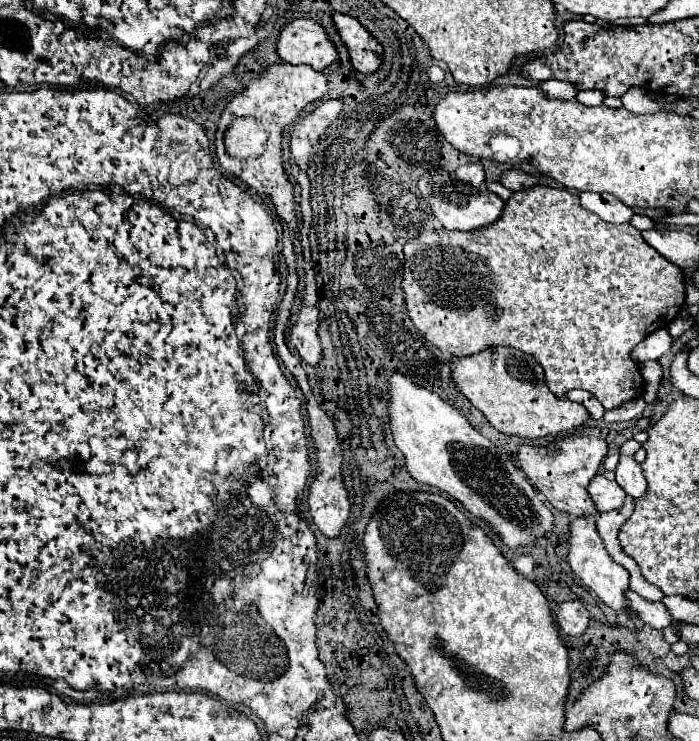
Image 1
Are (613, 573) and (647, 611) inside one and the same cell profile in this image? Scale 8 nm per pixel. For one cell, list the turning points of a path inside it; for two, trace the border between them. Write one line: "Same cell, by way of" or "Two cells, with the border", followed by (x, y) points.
Two cells, with the border (629, 590), (626, 593), (629, 611), (631, 613), (634, 613), (646, 626)

